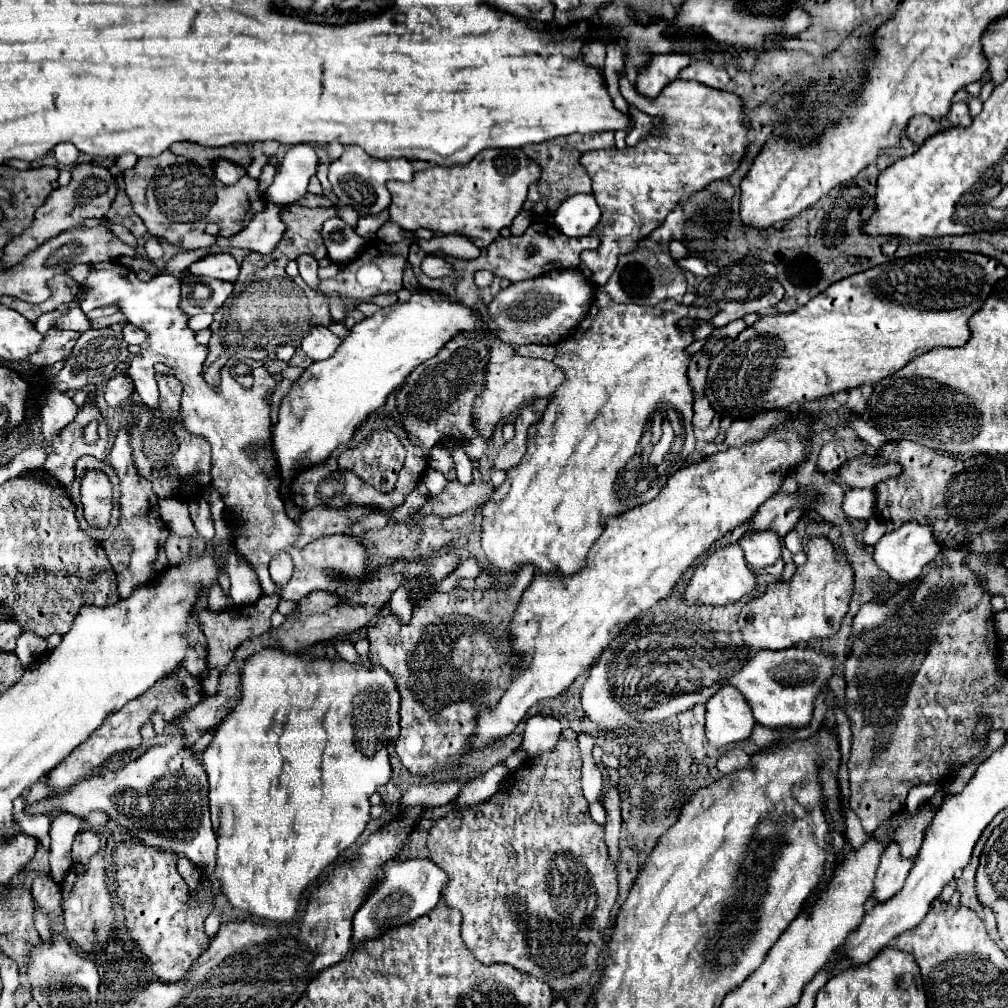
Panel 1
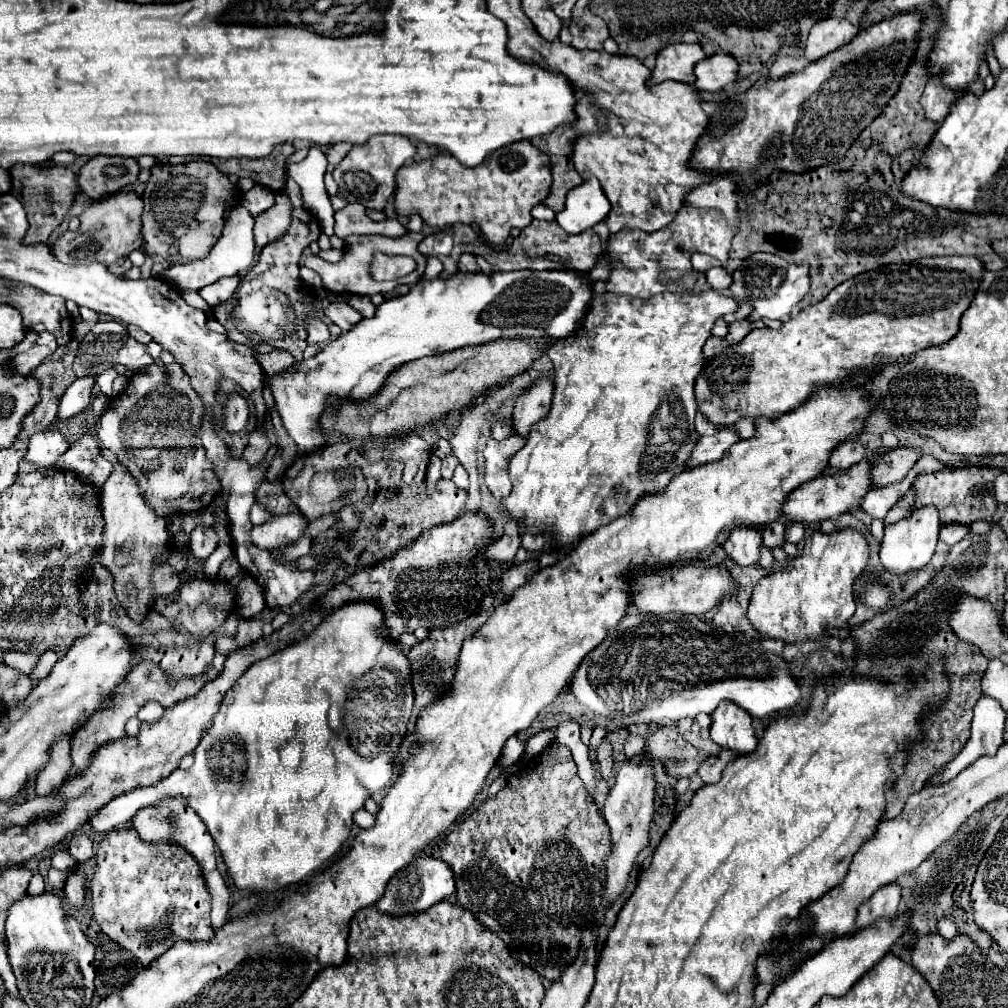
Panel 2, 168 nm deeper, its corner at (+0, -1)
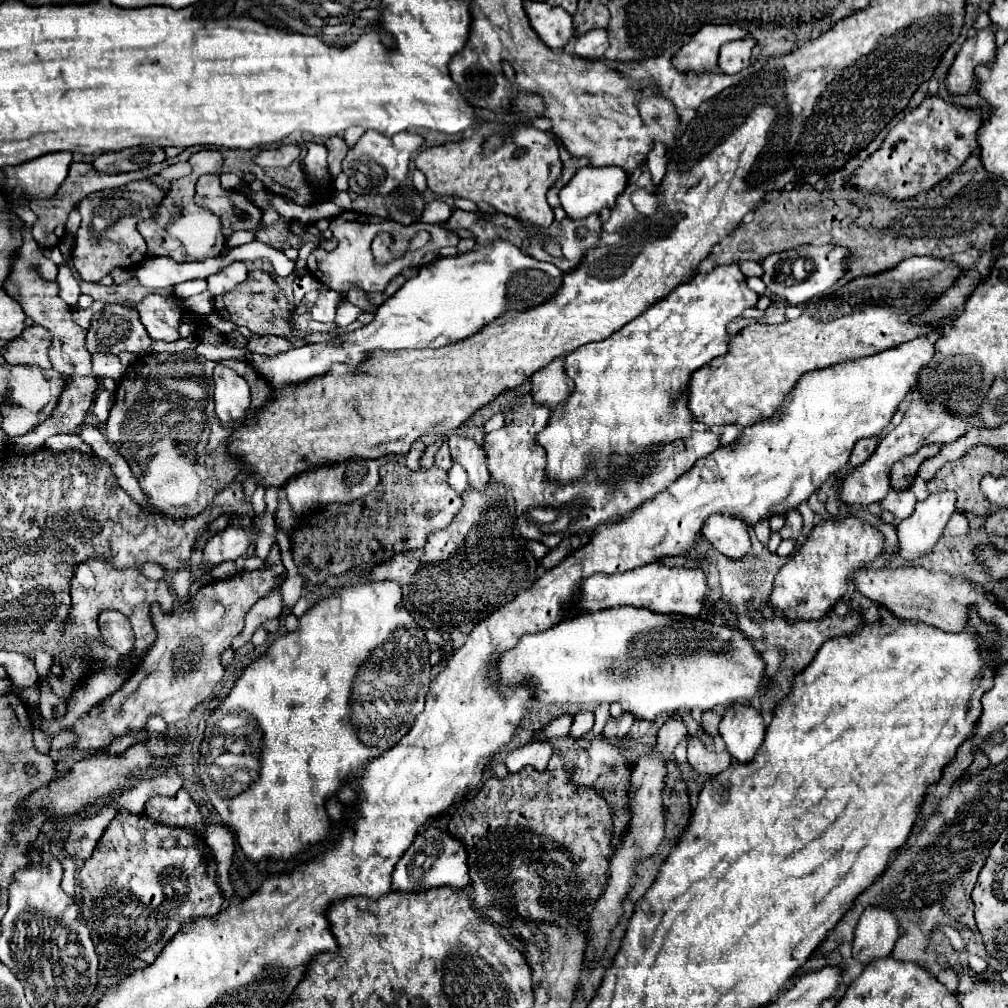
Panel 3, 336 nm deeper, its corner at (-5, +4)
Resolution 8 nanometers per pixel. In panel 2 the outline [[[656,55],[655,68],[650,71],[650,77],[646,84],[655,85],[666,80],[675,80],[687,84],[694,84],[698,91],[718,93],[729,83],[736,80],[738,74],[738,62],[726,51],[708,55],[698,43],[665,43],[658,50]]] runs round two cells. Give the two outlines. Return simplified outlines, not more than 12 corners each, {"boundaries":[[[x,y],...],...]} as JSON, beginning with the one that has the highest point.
{"boundaries":[[[665,43],[649,85],[694,84],[694,66],[708,56],[698,43]],[[726,51],[694,66],[698,91],[718,93],[736,80],[738,62]]]}

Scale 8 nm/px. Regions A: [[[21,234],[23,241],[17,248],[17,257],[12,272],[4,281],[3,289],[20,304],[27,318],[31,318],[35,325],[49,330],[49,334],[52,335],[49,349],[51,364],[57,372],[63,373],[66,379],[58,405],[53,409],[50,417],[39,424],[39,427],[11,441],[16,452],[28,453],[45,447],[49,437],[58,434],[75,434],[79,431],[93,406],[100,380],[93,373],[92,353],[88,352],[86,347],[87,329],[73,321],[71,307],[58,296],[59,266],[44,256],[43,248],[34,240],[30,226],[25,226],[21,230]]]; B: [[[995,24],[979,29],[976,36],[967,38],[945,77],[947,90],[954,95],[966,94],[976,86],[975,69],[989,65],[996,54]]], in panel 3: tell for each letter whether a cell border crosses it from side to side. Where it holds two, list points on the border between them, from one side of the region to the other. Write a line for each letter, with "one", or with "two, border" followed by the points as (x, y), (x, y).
A: one
B: one

